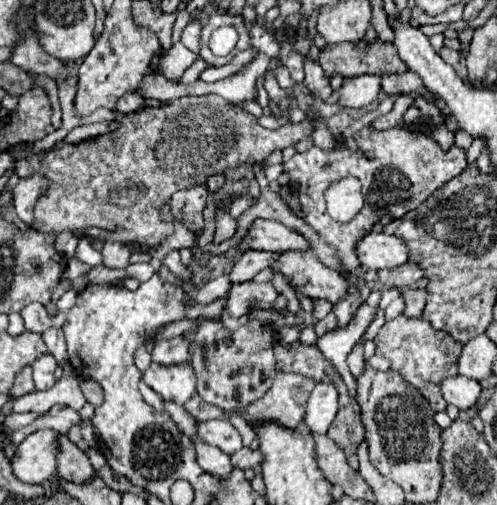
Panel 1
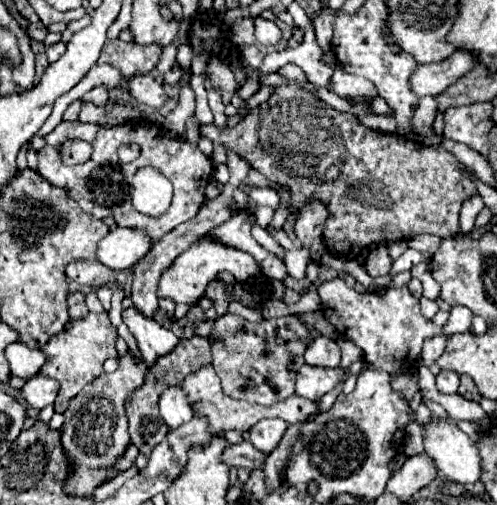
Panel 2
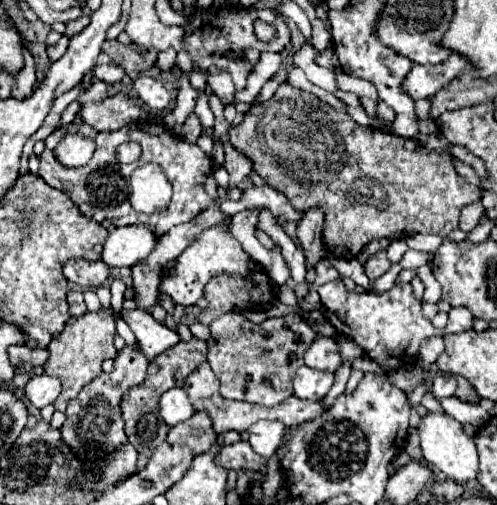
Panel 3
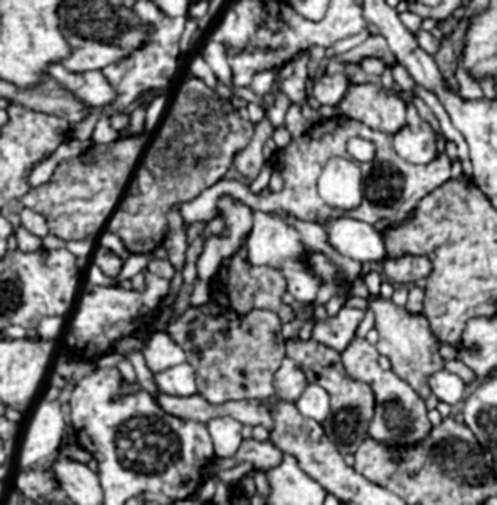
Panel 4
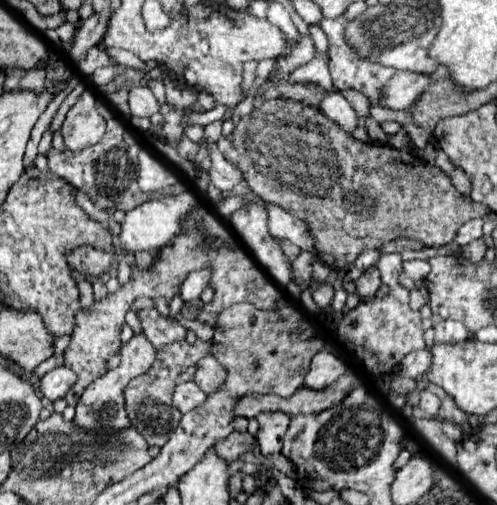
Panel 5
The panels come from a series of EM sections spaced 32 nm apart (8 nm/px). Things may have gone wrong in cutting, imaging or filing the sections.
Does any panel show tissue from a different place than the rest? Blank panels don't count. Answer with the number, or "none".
none

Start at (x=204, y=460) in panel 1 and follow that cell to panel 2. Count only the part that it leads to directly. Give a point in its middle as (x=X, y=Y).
(x=275, y=465)

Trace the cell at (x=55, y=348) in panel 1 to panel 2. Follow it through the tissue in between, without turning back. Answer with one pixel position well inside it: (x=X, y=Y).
(x=433, y=349)

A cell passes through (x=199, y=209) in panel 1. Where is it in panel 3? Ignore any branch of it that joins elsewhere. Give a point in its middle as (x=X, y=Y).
(x=309, y=232)

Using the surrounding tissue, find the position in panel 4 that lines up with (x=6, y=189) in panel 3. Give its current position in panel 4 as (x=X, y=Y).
(x=485, y=187)

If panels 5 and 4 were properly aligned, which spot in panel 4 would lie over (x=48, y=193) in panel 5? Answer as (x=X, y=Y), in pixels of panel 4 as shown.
(x=447, y=204)

